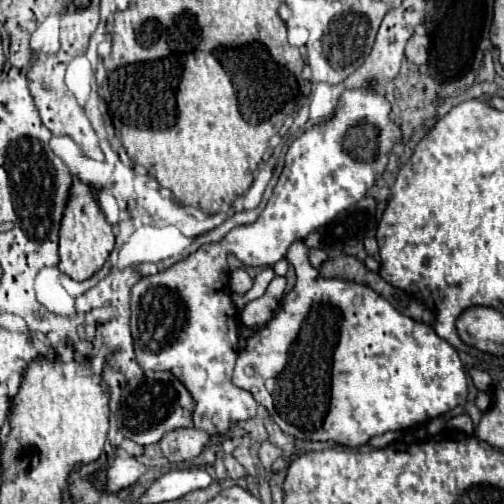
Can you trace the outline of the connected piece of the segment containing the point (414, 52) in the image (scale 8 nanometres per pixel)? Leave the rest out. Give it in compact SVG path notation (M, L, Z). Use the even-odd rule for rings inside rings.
M414 34L406 46L406 58L408 58L408 62L412 62L416 66L426 64L426 60L428 60L428 36Z

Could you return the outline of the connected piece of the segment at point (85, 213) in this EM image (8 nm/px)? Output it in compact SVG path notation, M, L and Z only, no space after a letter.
M74 180L70 200L64 210L60 226L60 264L58 264L60 272L78 282L88 280L104 266L112 248L114 248L112 226L106 222L104 214L100 214L100 206L96 206L96 200L92 198L92 194L88 194L88 186L84 186L80 180Z

